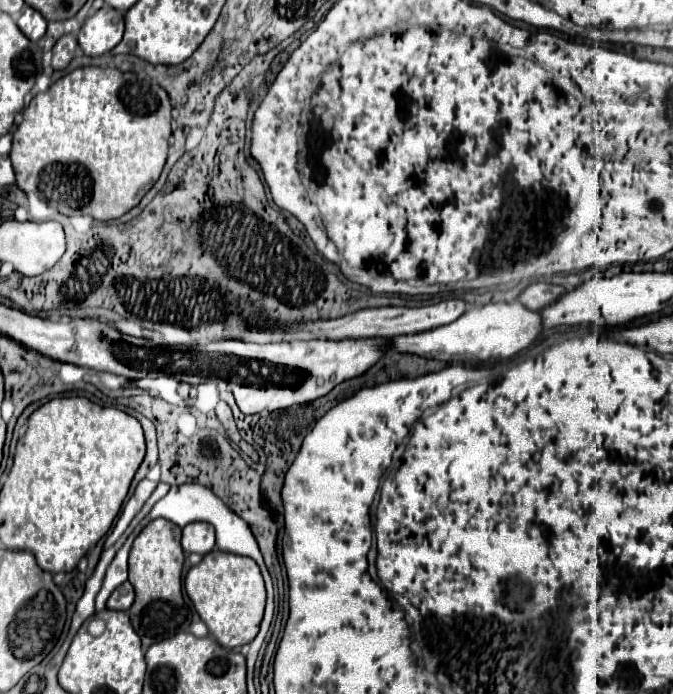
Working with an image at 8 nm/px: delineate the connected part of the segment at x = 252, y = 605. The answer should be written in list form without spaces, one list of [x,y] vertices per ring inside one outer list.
[[[213,549],[201,559],[199,565],[187,571],[185,591],[193,601],[201,621],[221,647],[233,649],[255,639],[265,609],[265,585],[253,559]]]

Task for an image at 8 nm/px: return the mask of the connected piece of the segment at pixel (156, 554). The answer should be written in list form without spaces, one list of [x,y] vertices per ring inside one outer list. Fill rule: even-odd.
[[[153,519],[135,537],[129,553],[129,583],[135,589],[135,601],[129,609],[129,619],[137,635],[141,637],[143,649],[169,637],[173,631],[189,631],[189,619],[185,613],[185,601],[181,593],[181,569],[183,569],[183,549],[181,549],[181,527],[167,519]],[[173,625],[173,629],[167,629]]]

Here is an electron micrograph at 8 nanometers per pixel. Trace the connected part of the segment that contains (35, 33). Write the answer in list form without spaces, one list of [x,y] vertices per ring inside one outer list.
[[[27,9],[19,21],[17,21],[17,27],[27,35],[29,41],[37,43],[43,35],[45,35],[45,29],[47,29],[47,21],[43,19],[43,15],[37,11],[37,9]]]

